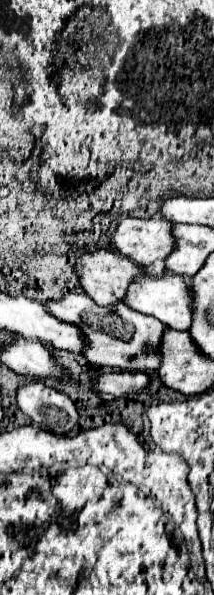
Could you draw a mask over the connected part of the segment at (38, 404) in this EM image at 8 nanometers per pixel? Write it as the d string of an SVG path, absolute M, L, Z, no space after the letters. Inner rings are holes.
M43 381L19 387L17 405L39 427L59 435L71 433L79 425L79 411L69 395L45 385Z

